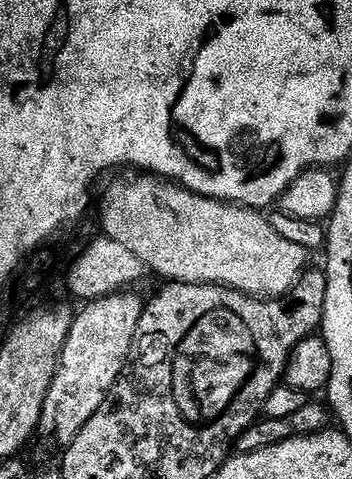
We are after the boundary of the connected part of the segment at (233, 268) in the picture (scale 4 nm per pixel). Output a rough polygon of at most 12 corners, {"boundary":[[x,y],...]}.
{"boundary":[[124,174],[103,235],[168,282],[284,298],[309,249],[263,211]]}

